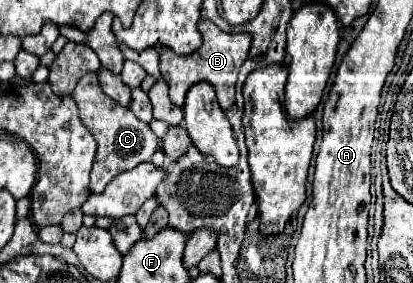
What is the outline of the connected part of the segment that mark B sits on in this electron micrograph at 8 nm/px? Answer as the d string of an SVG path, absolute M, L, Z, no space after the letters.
M199 21L199 33L203 37L203 43L195 53L187 57L179 57L169 47L161 49L161 75L167 81L169 97L177 107L183 105L185 93L195 81L207 81L215 87L221 109L227 111L235 103L235 81L237 81L239 67L247 59L247 53L251 47L251 35L249 33L225 33L213 21Z

